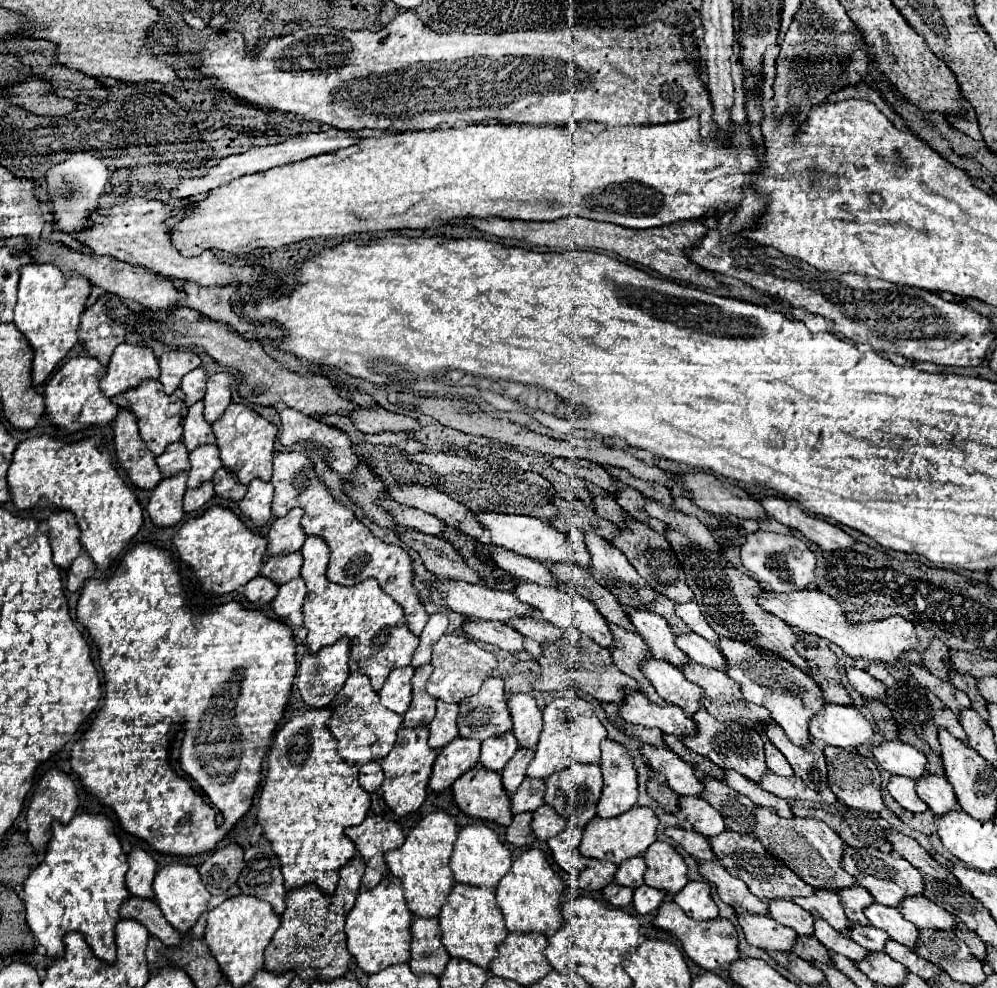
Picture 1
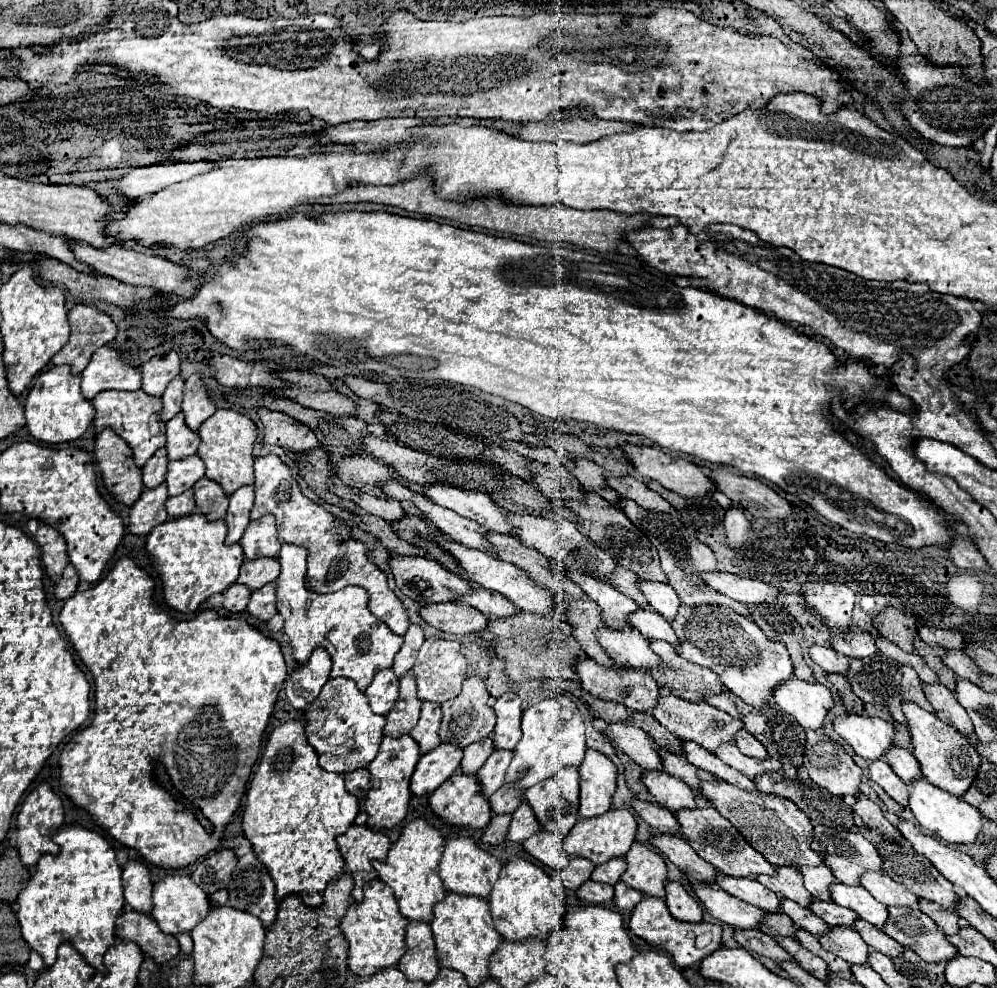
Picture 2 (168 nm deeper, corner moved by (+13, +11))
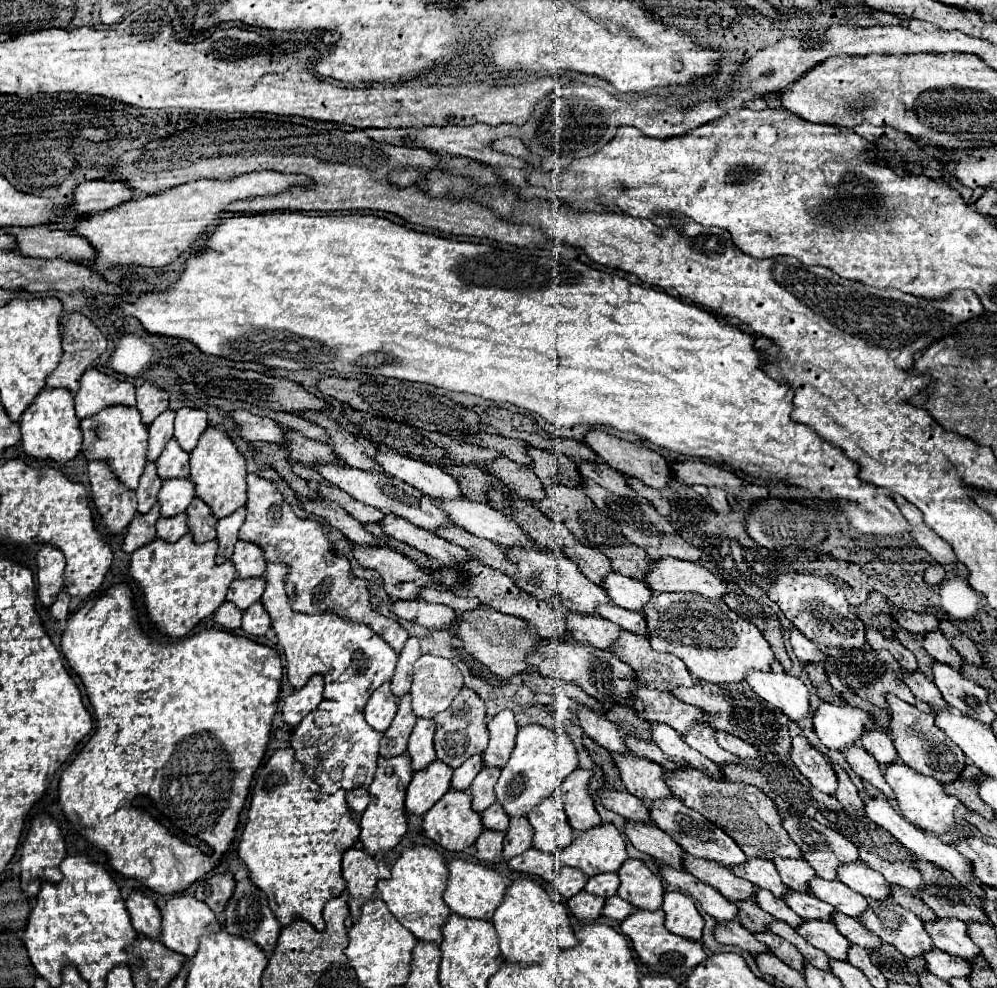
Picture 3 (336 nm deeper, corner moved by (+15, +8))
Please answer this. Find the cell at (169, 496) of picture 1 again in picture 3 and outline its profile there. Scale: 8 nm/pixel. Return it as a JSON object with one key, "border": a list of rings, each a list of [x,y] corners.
{"border":[[[155,503],[149,513],[135,515],[133,521],[131,521],[129,527],[127,527],[123,551],[133,553],[135,549],[139,549],[139,547],[143,547],[145,543],[153,541],[153,539],[157,537],[157,529],[155,529],[157,519],[159,519],[159,503]]]}

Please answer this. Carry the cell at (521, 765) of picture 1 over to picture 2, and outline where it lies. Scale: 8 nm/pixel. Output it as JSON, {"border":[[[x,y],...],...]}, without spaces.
{"border":[[[495,750],[487,762],[483,764],[483,768],[475,774],[483,794],[489,798],[495,790],[499,790],[503,786],[503,778],[505,778],[505,770],[509,766],[513,758],[513,752],[509,750]]]}

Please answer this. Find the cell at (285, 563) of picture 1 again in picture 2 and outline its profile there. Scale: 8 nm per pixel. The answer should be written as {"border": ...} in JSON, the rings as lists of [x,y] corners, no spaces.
{"border":[[[259,558],[253,562],[245,562],[241,566],[241,574],[237,578],[239,584],[249,586],[249,590],[259,590],[265,584],[277,580],[279,576],[279,562],[277,558]]]}

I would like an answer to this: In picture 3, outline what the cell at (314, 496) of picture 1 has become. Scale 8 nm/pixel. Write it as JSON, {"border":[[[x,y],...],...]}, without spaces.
{"border":[[[255,473],[247,475],[247,519],[239,529],[239,539],[261,545],[265,549],[267,561],[285,561],[287,565],[291,565],[287,577],[287,593],[291,597],[291,607],[295,611],[337,611],[349,619],[369,625],[397,653],[403,649],[409,635],[395,619],[383,617],[371,607],[369,581],[351,577],[349,559],[335,551],[335,543],[329,539],[329,533],[323,529],[321,522],[297,517],[275,481],[263,479]]]}

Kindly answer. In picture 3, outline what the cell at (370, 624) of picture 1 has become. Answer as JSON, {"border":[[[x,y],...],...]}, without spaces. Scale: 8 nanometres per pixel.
{"border":[[[269,563],[265,571],[267,587],[261,599],[287,659],[289,683],[299,689],[299,685],[305,685],[311,675],[321,673],[325,677],[325,699],[343,701],[355,709],[363,709],[373,689],[385,681],[391,681],[397,663],[397,651],[387,645],[383,637],[377,637],[369,625],[351,621],[349,617],[343,617],[335,611],[323,611],[315,615],[293,611],[291,599],[285,593],[287,573],[287,563]]]}

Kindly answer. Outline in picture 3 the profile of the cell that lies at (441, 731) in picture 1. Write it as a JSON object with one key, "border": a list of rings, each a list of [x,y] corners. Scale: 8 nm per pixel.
{"border":[[[419,717],[415,723],[415,729],[409,737],[407,755],[411,757],[413,769],[419,771],[427,767],[431,761],[435,761],[435,749],[433,749],[433,735],[435,735],[435,721]]]}

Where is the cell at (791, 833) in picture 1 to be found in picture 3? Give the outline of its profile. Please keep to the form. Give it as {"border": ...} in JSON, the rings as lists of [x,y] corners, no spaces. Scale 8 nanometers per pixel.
{"border":[[[695,769],[667,773],[667,781],[677,799],[681,799],[687,807],[699,811],[717,827],[721,827],[729,837],[733,837],[733,841],[743,849],[747,857],[803,859],[801,849],[795,845],[795,841],[791,841],[789,833],[783,829],[783,817],[779,813],[779,807],[761,789],[743,783],[731,783],[727,779],[713,781],[711,777]]]}

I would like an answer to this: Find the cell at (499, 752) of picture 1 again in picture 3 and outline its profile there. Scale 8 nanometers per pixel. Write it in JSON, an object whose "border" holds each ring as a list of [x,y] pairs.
{"border":[[[481,755],[469,757],[463,765],[459,765],[459,767],[455,769],[451,787],[453,787],[453,789],[459,789],[459,791],[469,789],[471,781],[475,779],[475,775],[477,775],[481,769],[483,769],[483,757],[481,757]]]}

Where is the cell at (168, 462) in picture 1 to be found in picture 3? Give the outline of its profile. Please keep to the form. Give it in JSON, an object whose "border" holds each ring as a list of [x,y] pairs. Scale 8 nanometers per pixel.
{"border":[[[149,461],[145,465],[145,471],[141,475],[139,487],[137,487],[137,501],[139,501],[139,513],[147,513],[155,501],[157,501],[157,493],[161,489],[161,477],[157,475],[155,463]]]}

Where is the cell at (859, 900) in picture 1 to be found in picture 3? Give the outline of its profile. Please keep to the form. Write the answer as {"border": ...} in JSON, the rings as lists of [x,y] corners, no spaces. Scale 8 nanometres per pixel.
{"border":[[[775,857],[773,859],[781,879],[785,881],[785,885],[793,891],[799,893],[809,893],[809,881],[817,877],[817,873],[813,871],[813,867],[805,861],[805,859],[783,859],[783,857]]]}

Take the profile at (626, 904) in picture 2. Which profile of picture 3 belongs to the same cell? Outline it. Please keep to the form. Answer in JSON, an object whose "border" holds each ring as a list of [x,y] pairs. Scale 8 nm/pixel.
{"border":[[[613,895],[609,899],[605,899],[605,907],[603,907],[603,915],[615,919],[615,921],[623,921],[627,915],[631,915],[633,905],[625,899],[621,899],[619,895]]]}

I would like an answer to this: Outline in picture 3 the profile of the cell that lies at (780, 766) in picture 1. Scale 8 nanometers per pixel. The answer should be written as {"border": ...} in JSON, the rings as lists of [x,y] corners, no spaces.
{"border":[[[717,731],[717,743],[725,751],[737,755],[739,759],[755,759],[755,757],[759,757],[759,751],[753,745],[749,745],[749,743],[741,741],[739,737],[733,737],[733,735],[725,733],[725,731]]]}

